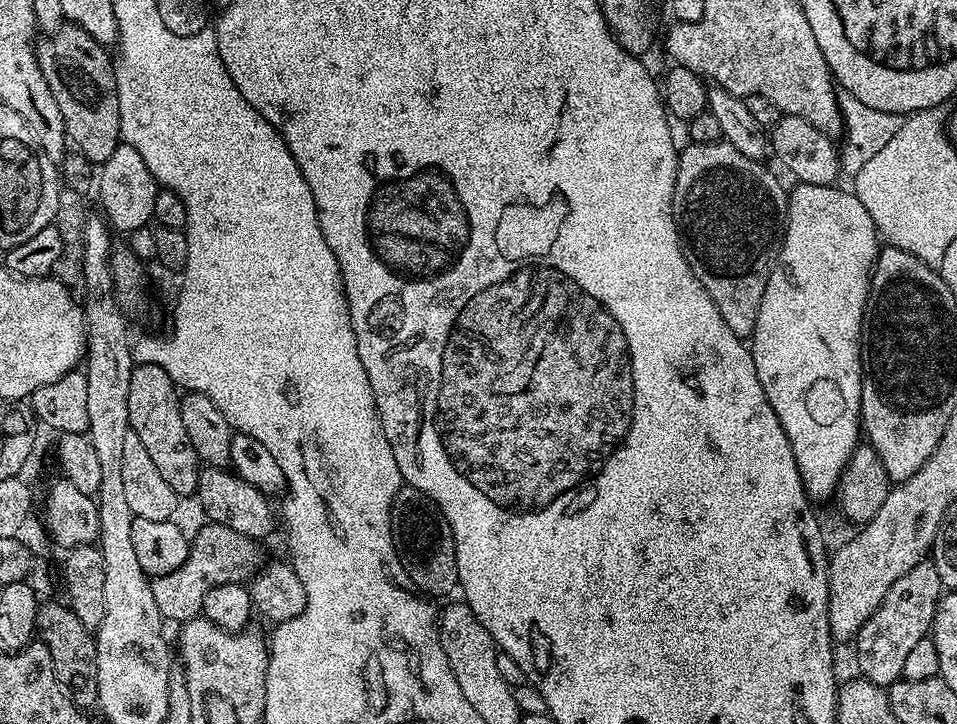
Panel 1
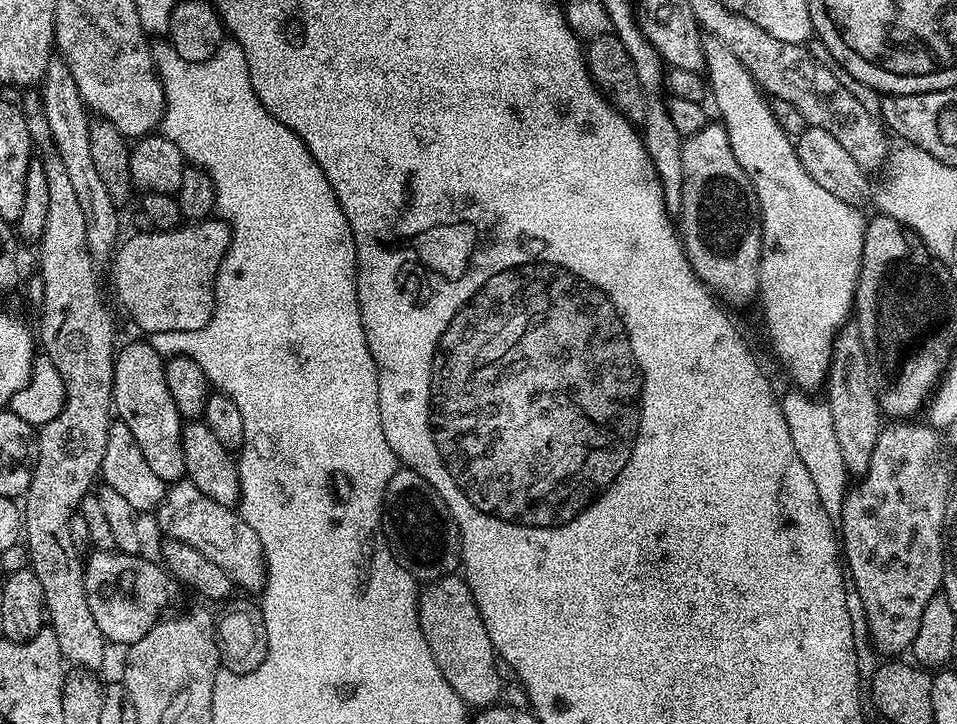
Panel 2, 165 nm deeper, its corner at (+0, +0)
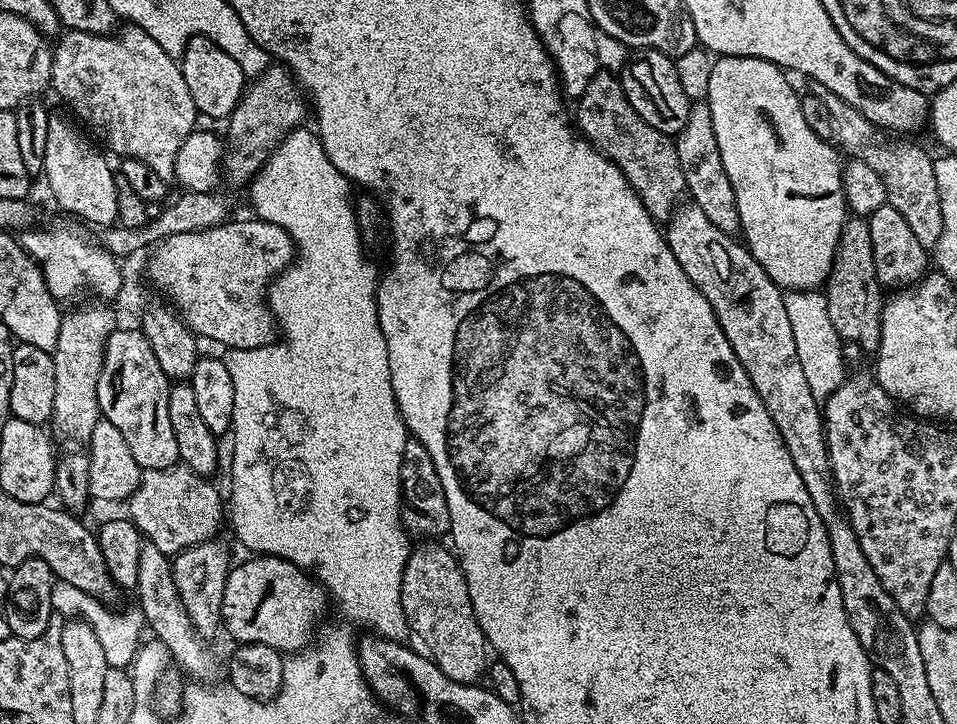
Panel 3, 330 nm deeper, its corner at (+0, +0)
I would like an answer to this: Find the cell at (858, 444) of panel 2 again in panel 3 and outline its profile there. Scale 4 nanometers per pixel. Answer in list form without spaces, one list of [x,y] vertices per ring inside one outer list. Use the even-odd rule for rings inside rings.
[[[849,215],[844,221],[836,257],[823,289],[830,322],[845,345],[857,344],[864,352],[875,353],[880,347],[880,314],[884,311],[885,297],[880,297],[882,285],[876,279],[874,252],[870,242],[870,228],[865,217]]]

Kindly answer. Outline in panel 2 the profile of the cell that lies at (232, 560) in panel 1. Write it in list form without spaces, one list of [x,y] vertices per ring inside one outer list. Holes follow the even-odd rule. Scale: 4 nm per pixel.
[[[125,552],[87,553],[84,560],[84,585],[86,586],[86,602],[90,606],[90,614],[94,614],[94,622],[98,622],[98,630],[109,645],[121,644],[127,646],[138,642],[160,619],[169,611],[168,608],[176,600],[177,581],[173,580],[169,569],[152,560],[147,560],[144,554],[131,556]]]

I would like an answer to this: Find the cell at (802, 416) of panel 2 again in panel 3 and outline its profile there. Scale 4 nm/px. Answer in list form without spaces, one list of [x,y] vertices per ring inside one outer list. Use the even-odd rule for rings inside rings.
[[[788,290],[784,292],[786,315],[790,318],[790,330],[794,330],[794,346],[798,350],[798,362],[810,385],[810,394],[816,401],[827,400],[830,394],[846,379],[844,351],[840,335],[830,322],[830,310],[820,290]]]

